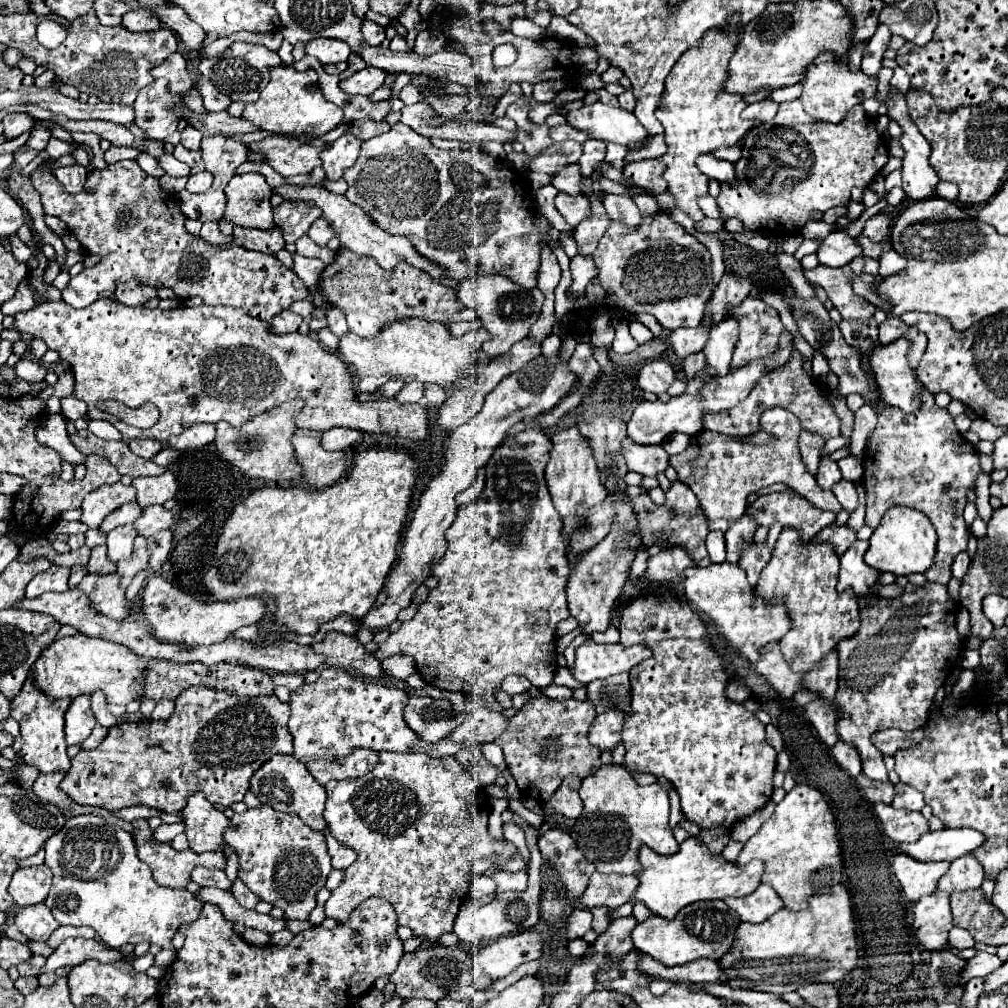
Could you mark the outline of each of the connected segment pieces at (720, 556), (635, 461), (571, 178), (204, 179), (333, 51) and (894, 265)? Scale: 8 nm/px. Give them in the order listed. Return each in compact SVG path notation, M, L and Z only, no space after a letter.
M710 531L706 537L706 549L712 563L724 563L726 561L726 547L724 547L724 533L722 531Z
M624 439L622 453L626 457L628 471L654 477L658 473L664 473L668 465L668 453L660 445L638 445L630 439Z
M566 165L562 167L562 171L552 175L550 185L554 185L558 191L570 191L570 195L574 195L574 193L582 193L578 187L580 179L582 179L580 169L576 165Z
M204 171L204 173L190 175L188 183L186 183L186 189L190 193L204 193L204 191L210 189L210 185L212 185L212 175L208 175L208 171Z
M318 37L312 39L306 45L306 53L314 55L320 63L328 65L328 63L340 63L346 61L350 55L350 47L348 43L344 43L342 39L326 39L326 37Z
M890 249L882 254L879 263L879 275L882 278L886 278L904 269L907 265L907 259Z

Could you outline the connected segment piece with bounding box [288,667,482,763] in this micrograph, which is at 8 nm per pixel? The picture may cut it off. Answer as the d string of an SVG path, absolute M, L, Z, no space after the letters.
M338 667L322 669L320 677L314 683L304 683L302 687L290 693L292 713L288 719L288 729L294 737L292 755L300 763L314 763L318 759L334 761L350 755L358 747L400 753L422 751L432 757L454 755L458 749L468 749L474 757L482 755L480 745L468 747L460 743L446 743L446 739L438 743L426 743L418 739L418 735L412 729L408 729L402 717L406 701L408 695L402 689L366 683L360 677L354 677Z

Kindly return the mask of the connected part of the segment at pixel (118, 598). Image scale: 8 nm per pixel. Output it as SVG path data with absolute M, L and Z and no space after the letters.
M86 575L78 589L90 599L90 607L108 619L124 619L126 595L120 589L120 575Z

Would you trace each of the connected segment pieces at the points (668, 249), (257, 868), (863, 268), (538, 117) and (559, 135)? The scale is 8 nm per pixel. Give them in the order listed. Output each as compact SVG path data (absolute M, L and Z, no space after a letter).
M666 213L642 217L642 223L628 227L620 221L612 221L600 239L600 247L592 253L598 267L598 281L604 291L604 299L582 311L572 311L564 327L568 335L586 335L592 329L596 315L608 315L610 319L626 319L632 315L648 313L668 329L698 327L706 301L712 295L712 271L708 249L692 237L682 225L672 221Z
M258 805L240 815L236 813L230 821L234 829L226 829L222 837L240 857L238 877L260 901L280 907L284 919L308 919L316 907L314 895L324 887L332 869L324 833L304 825L298 815L274 811L268 805Z
M856 257L854 261L850 261L848 265L838 267L838 269L818 265L812 271L804 271L804 277L810 283L814 283L826 291L828 299L840 311L842 319L864 321L864 319L870 319L878 307L868 303L864 297L854 295L854 291L850 287L850 279L856 273L878 275L878 261L872 257Z
M532 101L530 103L530 111L528 111L528 117L534 121L534 123L544 123L544 119L552 113L556 113L556 105L554 103L538 103L538 101Z
M568 123L560 126L554 126L550 129L550 137L554 141L566 141L566 139L574 139L578 143L584 143L588 139L588 133L584 131L578 131L576 127L572 127Z

